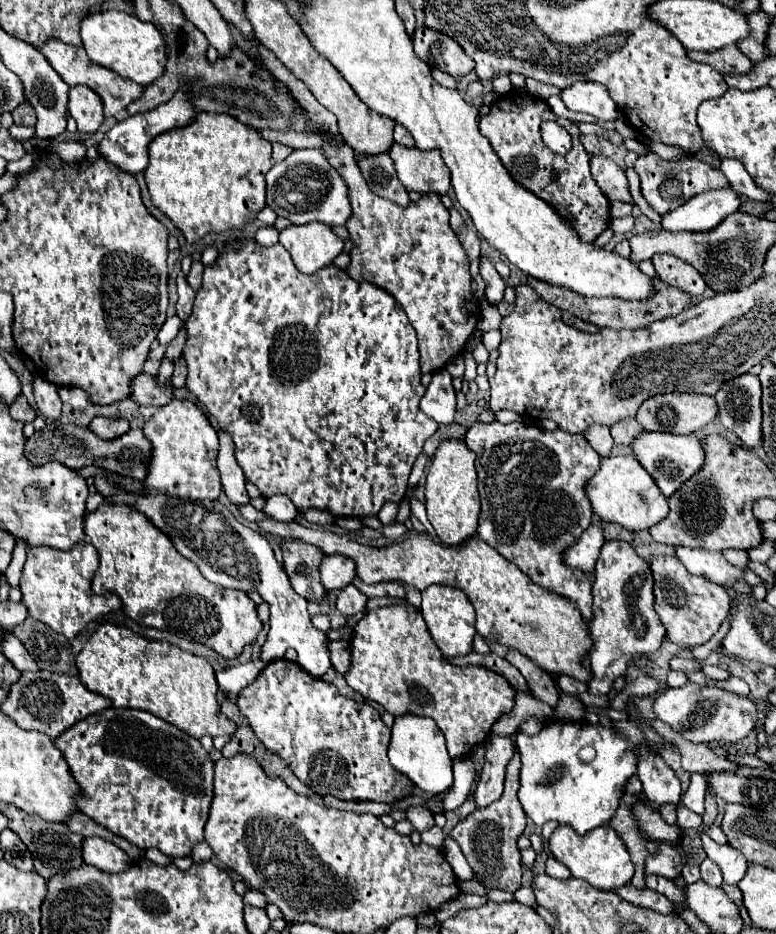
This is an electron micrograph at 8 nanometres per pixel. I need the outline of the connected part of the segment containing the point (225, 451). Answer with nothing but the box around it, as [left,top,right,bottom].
[219,433,249,505]

